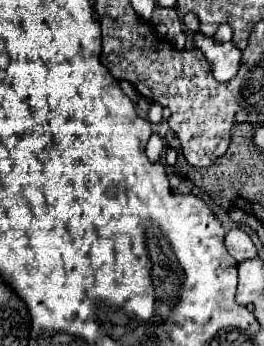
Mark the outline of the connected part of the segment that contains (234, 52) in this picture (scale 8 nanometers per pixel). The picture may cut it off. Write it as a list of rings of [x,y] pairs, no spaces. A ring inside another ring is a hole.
[[[196,33],[194,43],[204,53],[216,81],[230,81],[232,77],[236,77],[242,51],[234,43],[218,43],[214,37],[208,37],[204,33]]]

